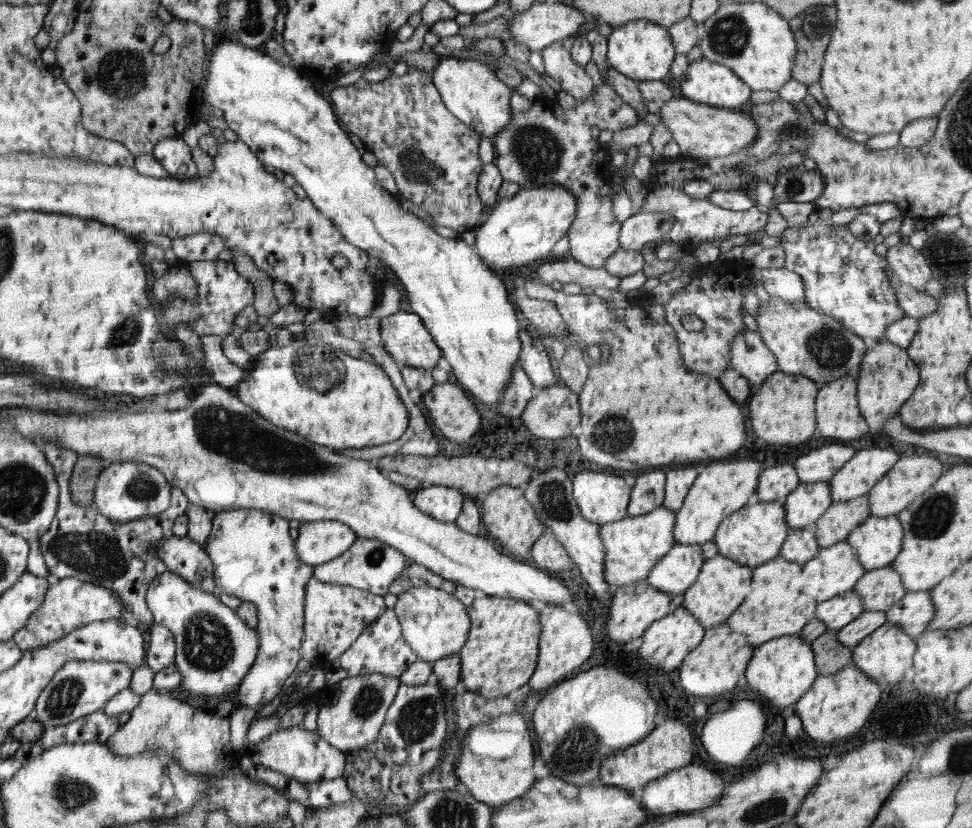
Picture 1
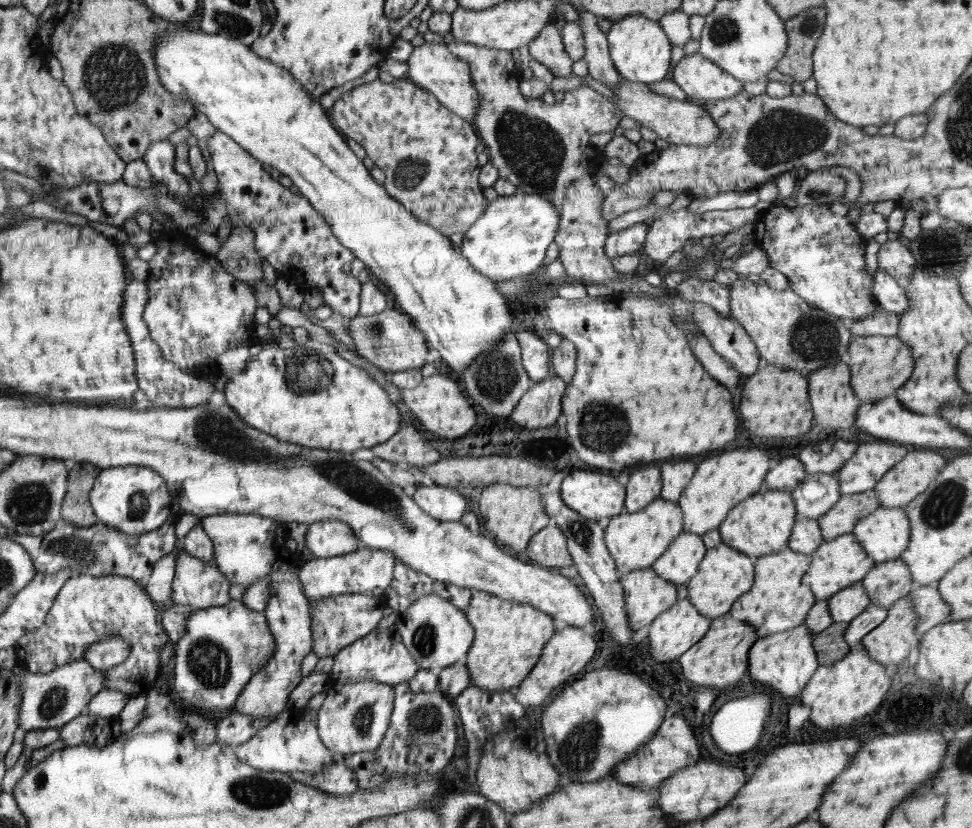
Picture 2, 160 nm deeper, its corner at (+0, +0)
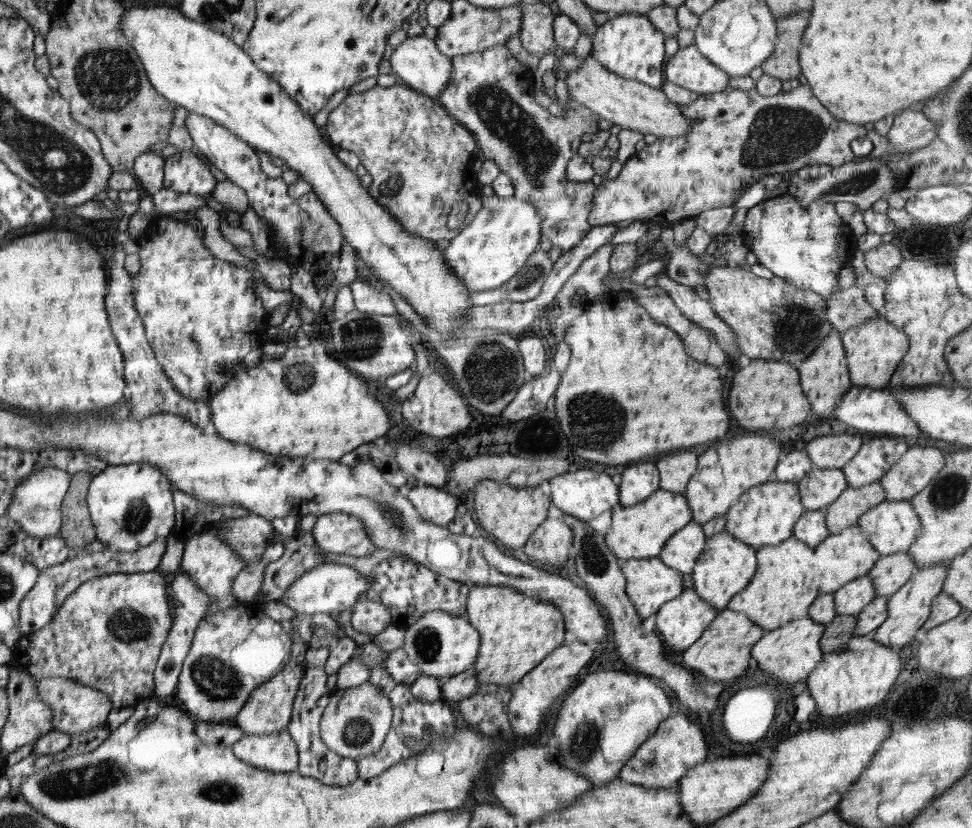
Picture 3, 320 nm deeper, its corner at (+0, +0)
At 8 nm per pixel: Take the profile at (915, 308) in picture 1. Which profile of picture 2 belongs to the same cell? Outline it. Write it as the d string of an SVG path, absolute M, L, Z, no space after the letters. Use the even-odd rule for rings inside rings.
M878 267L873 282L874 300L882 309L902 314L909 307L909 298L905 288L898 285L896 278L886 274L884 268Z

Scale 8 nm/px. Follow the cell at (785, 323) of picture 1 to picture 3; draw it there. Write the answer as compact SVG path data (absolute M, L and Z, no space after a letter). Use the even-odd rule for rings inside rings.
M709 264L703 284L714 312L735 334L737 349L751 359L785 362L798 368L834 327L828 322L822 295L797 288L776 275L762 278L733 264Z

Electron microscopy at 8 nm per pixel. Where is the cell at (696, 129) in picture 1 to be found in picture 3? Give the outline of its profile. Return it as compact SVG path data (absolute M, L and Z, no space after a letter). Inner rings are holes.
M593 56L584 58L578 70L570 70L564 79L569 98L578 104L587 106L592 112L599 114L622 129L637 130L642 134L654 134L662 137L679 137L689 131L689 126L696 120L689 120L681 111L681 106L672 102L660 88L652 88L643 82L620 77L604 69Z

